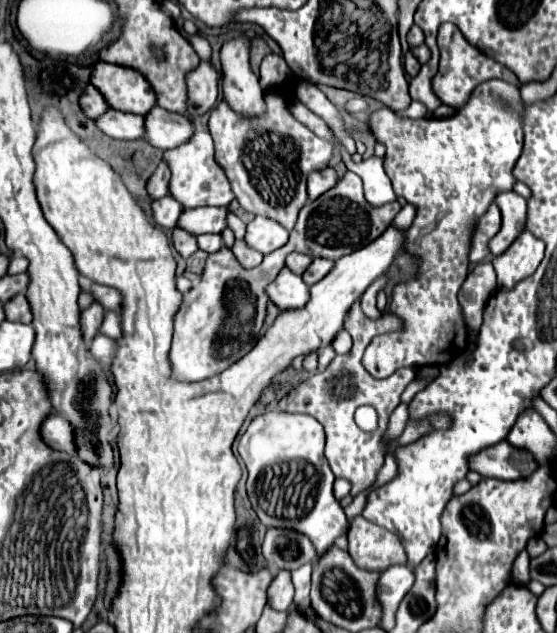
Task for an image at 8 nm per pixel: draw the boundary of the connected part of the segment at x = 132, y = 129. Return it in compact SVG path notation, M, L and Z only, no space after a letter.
M106 111L106 115L100 115L94 119L96 127L112 137L112 139L138 139L144 137L144 117L142 115L132 115L132 113L122 113L122 111Z

